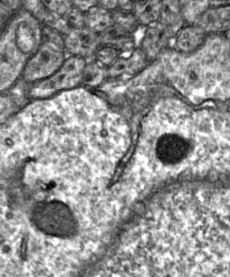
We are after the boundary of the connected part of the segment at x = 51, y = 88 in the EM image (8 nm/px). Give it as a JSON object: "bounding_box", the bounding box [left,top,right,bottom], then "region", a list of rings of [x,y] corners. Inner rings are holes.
{"bounding_box":[29,55,88,100],"region":[[[67,55],[59,70],[47,78],[32,83],[29,89],[30,100],[50,98],[59,92],[80,86],[88,60],[80,56]]]}

